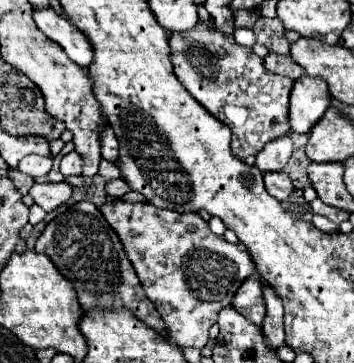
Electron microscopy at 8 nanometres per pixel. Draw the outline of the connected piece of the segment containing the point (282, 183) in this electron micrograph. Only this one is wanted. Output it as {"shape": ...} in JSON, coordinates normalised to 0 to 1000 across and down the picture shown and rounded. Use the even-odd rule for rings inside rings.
{"shape":[[[802,471],[746,477],[746,510],[751,510],[751,526],[768,543],[780,543],[785,554],[802,554],[831,526],[831,510],[825,510],[819,488]]]}

